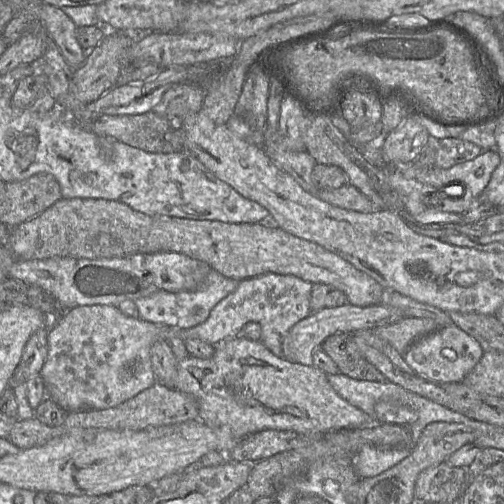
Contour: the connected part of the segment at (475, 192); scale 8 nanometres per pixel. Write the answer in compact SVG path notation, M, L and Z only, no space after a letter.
M486 149L473 160L454 165L448 169L436 166L422 167L417 165L415 161L386 166L393 168L405 178L415 179L437 189L444 185L453 186L451 188L454 190L452 191L453 195L457 197L455 199L461 199L465 192L473 198L480 197L499 163L500 155L497 150Z

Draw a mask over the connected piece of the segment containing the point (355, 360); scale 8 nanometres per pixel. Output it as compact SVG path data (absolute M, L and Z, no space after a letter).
M351 333L333 334L320 348L335 362L339 373L357 380L385 381L384 375L361 354Z

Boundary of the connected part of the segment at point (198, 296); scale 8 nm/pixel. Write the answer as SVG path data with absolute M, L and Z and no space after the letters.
M212 270L196 290L180 292L158 290L154 294L136 299L134 302L139 311L139 318L145 321L173 328L192 328L204 322L214 306L231 294L237 288L239 282Z

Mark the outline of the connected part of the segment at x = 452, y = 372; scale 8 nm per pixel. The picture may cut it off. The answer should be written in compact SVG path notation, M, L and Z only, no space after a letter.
M454 323L417 339L403 354L404 360L415 373L437 384L460 382L473 370L482 356L483 350L479 343Z

